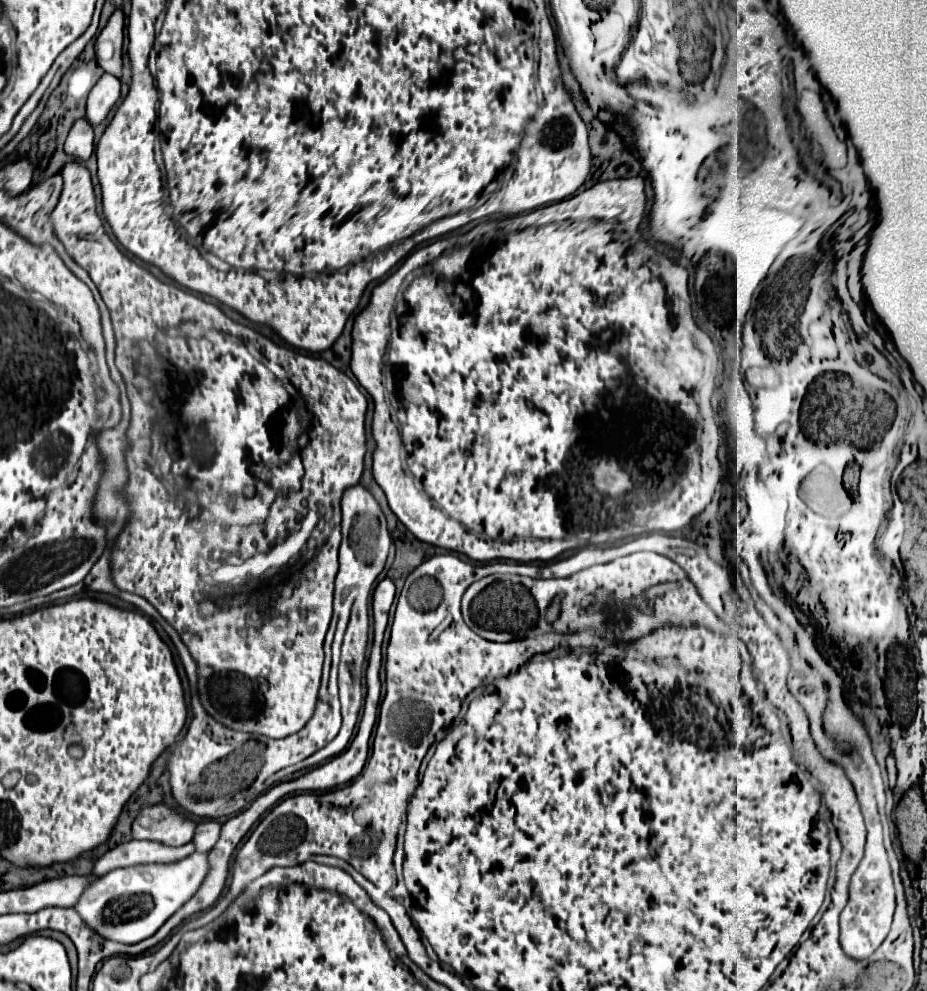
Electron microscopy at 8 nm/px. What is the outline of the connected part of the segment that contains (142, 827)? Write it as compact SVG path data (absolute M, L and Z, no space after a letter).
M167 804L145 806L133 822L133 838L183 846L193 840L197 824Z

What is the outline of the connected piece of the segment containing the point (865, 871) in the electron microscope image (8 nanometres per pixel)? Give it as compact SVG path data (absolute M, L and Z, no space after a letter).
M859 790L859 800L867 824L867 844L865 844L865 856L855 870L855 876L851 878L851 890L849 890L849 904L841 912L841 948L843 952L853 960L867 960L887 938L893 914L895 914L895 886L891 876L889 858L883 846L883 828L877 812L875 796L865 796L865 790Z

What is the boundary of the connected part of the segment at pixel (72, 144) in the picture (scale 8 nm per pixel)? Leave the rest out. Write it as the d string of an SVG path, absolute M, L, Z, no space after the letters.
M81 118L73 124L67 140L65 140L65 152L73 156L75 160L87 160L93 154L93 126Z

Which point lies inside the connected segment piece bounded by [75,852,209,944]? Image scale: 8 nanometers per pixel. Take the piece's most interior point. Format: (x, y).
(128, 905)

